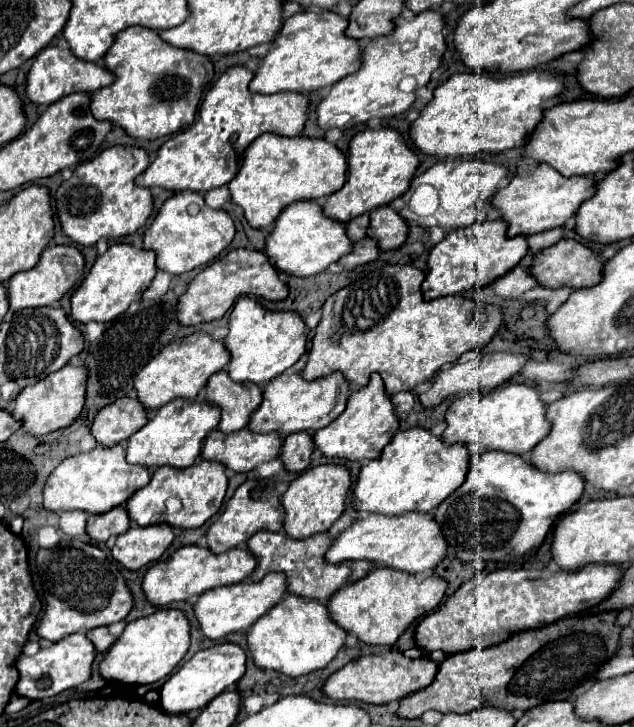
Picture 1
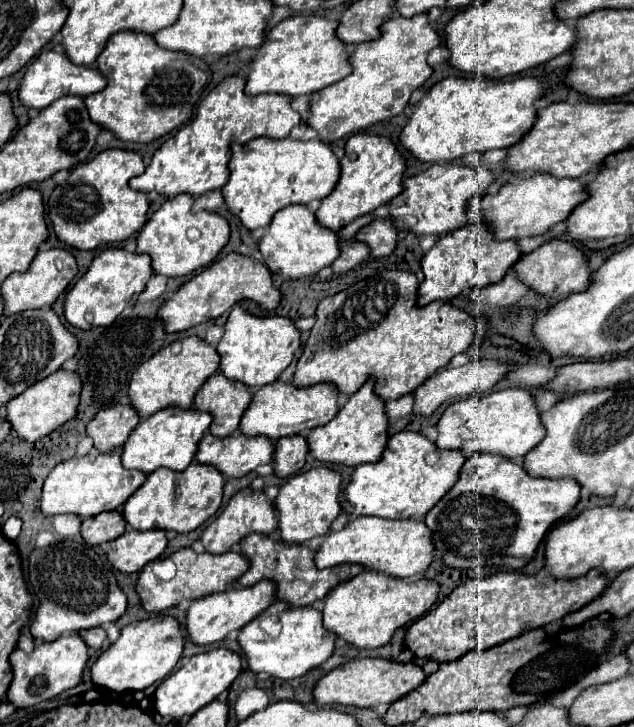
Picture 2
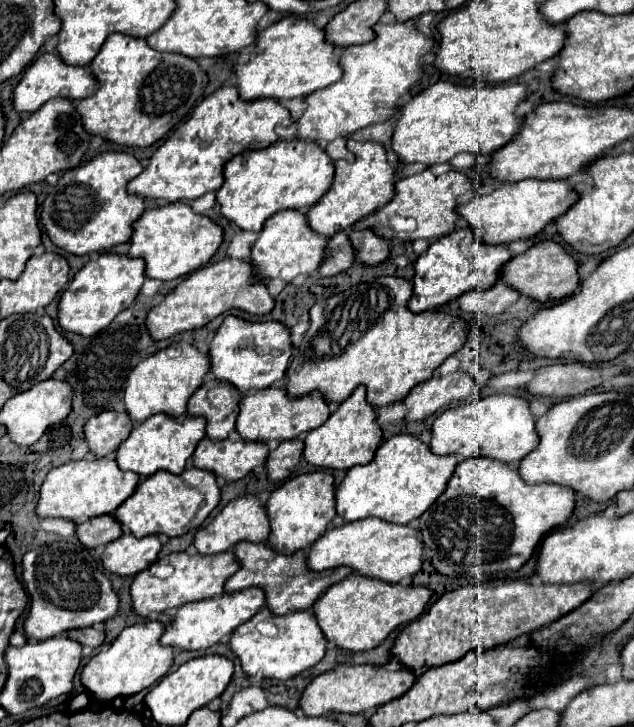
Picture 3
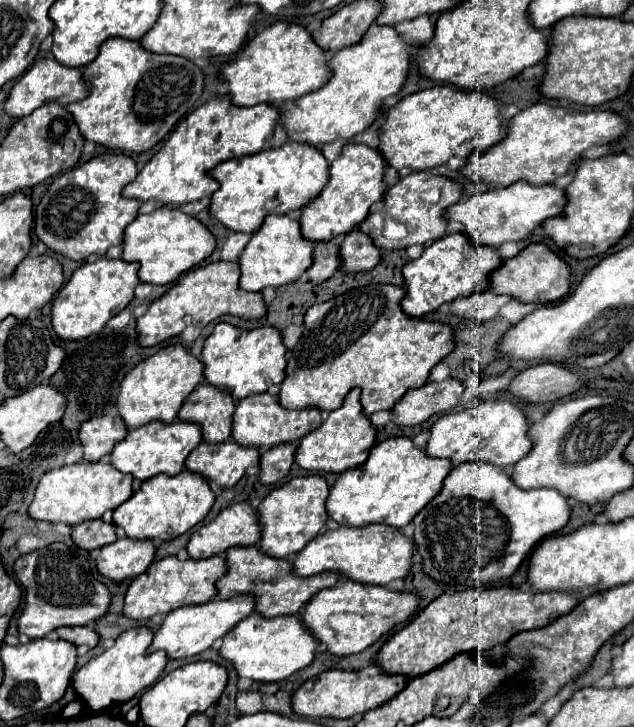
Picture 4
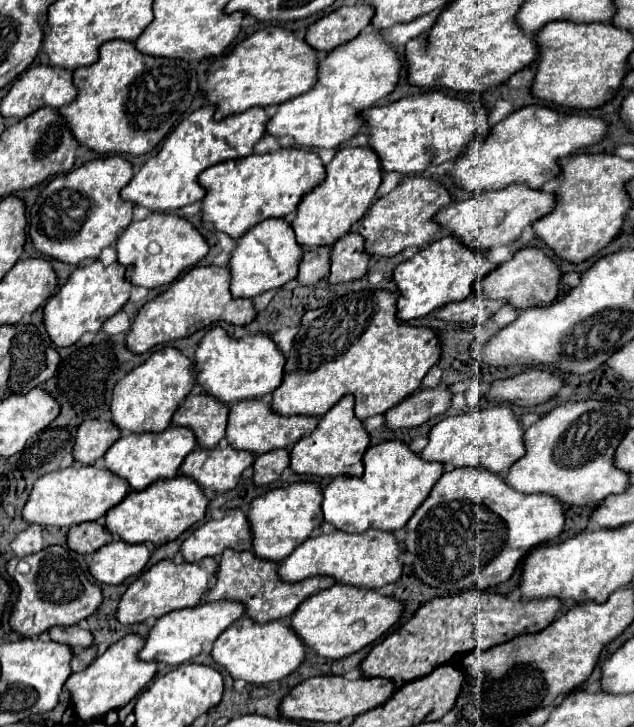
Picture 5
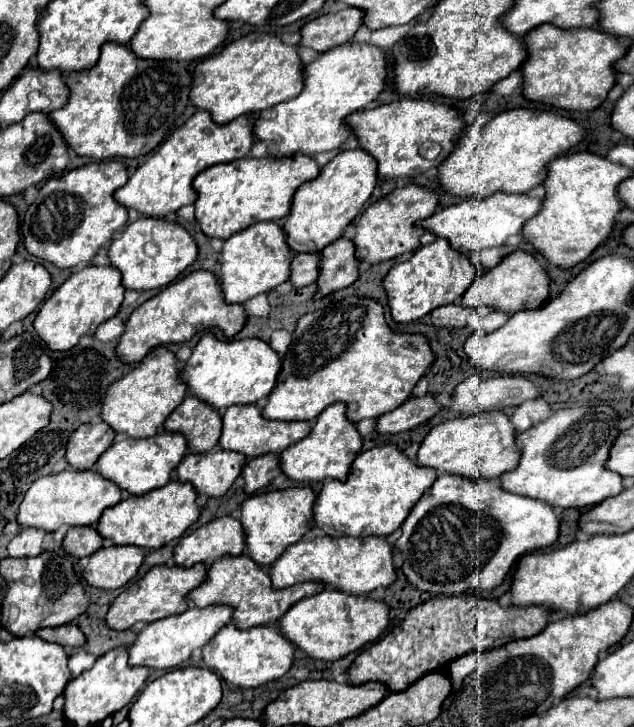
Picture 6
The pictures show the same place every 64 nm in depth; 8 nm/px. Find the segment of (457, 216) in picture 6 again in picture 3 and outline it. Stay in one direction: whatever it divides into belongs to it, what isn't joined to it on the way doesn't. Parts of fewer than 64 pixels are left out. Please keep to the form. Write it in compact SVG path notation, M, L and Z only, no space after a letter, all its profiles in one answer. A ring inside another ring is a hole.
M520 180L506 182L488 196L476 196L466 206L458 206L458 214L466 218L476 234L488 244L508 244L514 240L530 240L538 236L550 222L564 216L578 200L578 192L566 180Z

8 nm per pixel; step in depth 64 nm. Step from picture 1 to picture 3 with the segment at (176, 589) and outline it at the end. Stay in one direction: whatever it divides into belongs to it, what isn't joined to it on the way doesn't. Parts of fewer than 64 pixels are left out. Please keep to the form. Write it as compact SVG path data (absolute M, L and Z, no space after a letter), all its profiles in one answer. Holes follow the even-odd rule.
M172 552L168 556L168 562L176 568L176 572L170 578L166 578L166 580L160 580L156 576L152 576L148 568L142 570L140 574L136 574L136 578L132 582L132 588L130 588L132 606L134 606L136 614L150 616L152 612L164 612L164 610L174 608L178 604L186 604L186 602L194 602L194 600L204 600L204 598L220 596L224 592L226 580L238 570L238 564L240 564L232 552L214 554L214 556Z

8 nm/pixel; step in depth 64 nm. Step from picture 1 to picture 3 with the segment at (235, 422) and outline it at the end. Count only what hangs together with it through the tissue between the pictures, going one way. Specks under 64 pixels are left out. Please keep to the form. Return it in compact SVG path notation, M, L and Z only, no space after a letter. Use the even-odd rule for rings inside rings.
M212 376L188 400L188 414L206 418L206 436L224 440L234 432L234 422L240 412L240 392L232 384L216 384Z

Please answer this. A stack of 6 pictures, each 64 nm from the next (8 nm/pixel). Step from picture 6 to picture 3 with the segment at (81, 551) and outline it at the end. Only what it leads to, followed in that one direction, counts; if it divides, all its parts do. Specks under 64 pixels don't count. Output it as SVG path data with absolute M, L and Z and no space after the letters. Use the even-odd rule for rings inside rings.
M112 514L90 518L78 526L78 538L86 548L98 548L122 536L122 524Z

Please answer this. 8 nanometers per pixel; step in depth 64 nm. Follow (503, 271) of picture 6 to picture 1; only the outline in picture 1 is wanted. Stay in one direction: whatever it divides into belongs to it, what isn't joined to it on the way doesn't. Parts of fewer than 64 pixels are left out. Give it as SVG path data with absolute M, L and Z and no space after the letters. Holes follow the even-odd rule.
M566 238L546 250L540 250L532 260L532 272L536 274L538 284L546 288L562 288L562 286L568 286L572 290L588 288L602 280L602 270L604 270L604 262L596 250L588 248L582 242L566 240Z

